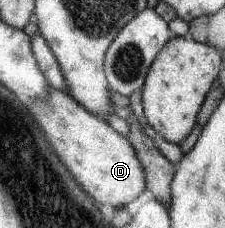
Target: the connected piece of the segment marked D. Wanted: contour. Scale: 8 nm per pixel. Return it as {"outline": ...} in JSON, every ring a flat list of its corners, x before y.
{"outline":[[51,87,51,92,45,100,33,100,31,106,27,106,31,116,38,120,39,128,45,135,51,148,55,149,55,154,59,160,71,170,75,176,77,184,86,190,100,206,111,204,115,208,127,206,129,202,135,200,139,194,146,191,145,188,145,168,135,152,135,148,128,138,121,136,106,120,91,114,84,106,81,106,68,92,61,92]]}

